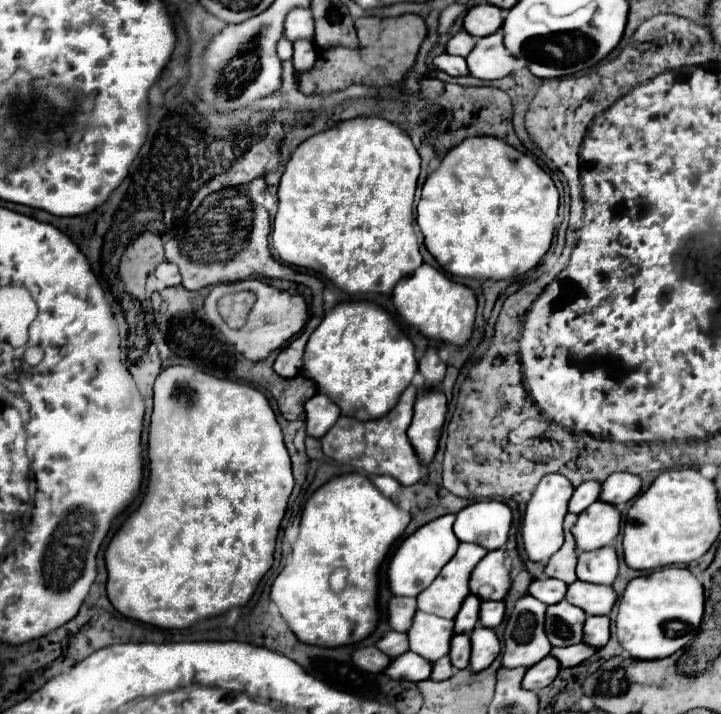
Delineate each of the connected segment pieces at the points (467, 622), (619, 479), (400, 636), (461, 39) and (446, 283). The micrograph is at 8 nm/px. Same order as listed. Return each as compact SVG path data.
M475 595L465 597L465 601L463 601L461 609L459 609L459 615L453 619L455 621L455 625L453 625L455 633L469 635L475 629L477 621L479 621L479 603L481 601Z
M613 473L601 483L599 501L621 505L631 501L641 489L641 477L635 477L631 473Z
M387 631L385 637L381 637L377 641L377 647L389 655L389 657L397 657L399 653L407 651L407 633L399 633L399 631Z
M459 31L455 33L449 41L447 41L447 53L449 55L461 55L461 57L467 57L467 53L471 51L471 45L475 45L475 37L471 37L469 33L465 31Z
M429 263L419 265L415 273L403 277L399 285L395 285L393 305L405 325L419 329L429 339L465 345L473 333L475 311L477 311L475 293L467 285L455 283L451 277L447 277L443 271L435 269Z

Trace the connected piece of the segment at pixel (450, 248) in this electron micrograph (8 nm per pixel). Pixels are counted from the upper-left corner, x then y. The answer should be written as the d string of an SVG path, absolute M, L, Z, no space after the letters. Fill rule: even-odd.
M469 137L463 139L459 145L455 145L439 163L439 167L427 177L427 181L423 183L423 191L421 191L421 201L417 205L417 225L425 237L425 247L427 251L437 259L437 263L449 271L455 277L471 277L471 279L507 279L511 275L523 275L529 269L533 269L539 259L547 253L555 227L557 227L557 209L559 209L559 191L553 183L553 179L525 153L517 151L515 147L507 145L505 141L497 139L497 137Z

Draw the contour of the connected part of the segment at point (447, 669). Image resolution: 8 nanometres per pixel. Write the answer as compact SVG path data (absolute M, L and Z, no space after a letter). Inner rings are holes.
M441 657L439 661L433 663L433 669L431 669L431 679L433 681L443 681L447 677L451 677L453 673L453 665L449 661L449 657Z

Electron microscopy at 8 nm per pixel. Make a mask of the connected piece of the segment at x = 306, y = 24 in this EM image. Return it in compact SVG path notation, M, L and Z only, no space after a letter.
M303 7L291 9L285 19L285 35L289 41L297 41L297 37L313 37L313 13Z

